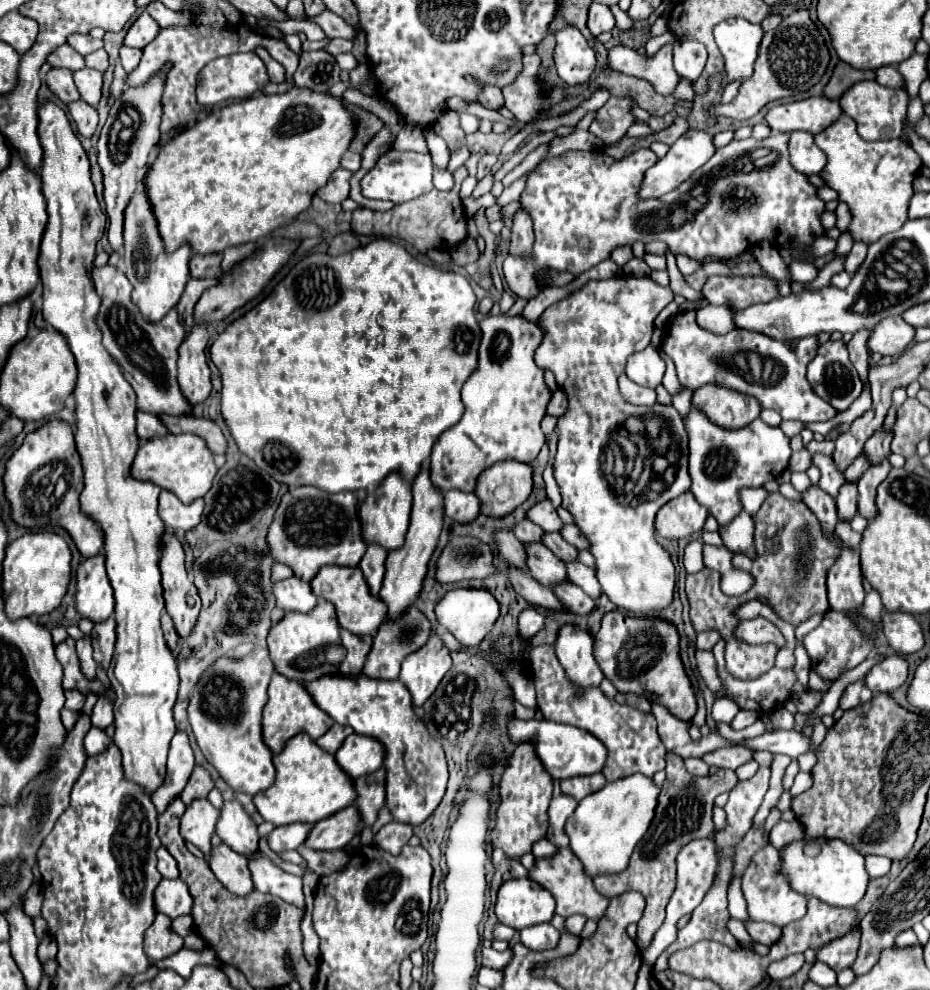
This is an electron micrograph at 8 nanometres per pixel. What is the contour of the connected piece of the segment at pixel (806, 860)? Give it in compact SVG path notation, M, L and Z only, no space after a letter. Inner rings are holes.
M824 837L802 839L786 845L782 851L782 871L798 893L816 897L832 907L854 907L864 897L870 879L864 867L864 855L860 855L856 847L840 839L828 841Z

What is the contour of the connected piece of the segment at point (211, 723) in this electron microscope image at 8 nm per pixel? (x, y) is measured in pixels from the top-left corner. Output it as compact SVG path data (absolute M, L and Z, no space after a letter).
M254 647L240 661L218 659L198 679L190 693L188 719L196 741L220 777L242 793L256 795L274 783L276 769L272 751L262 741L262 709L268 701L268 683L274 673L272 659L266 649Z

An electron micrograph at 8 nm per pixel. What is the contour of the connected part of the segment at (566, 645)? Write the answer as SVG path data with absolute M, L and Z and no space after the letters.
M562 625L556 641L556 655L566 669L568 677L582 685L600 685L604 673L594 659L594 635L588 629L578 629L576 625Z

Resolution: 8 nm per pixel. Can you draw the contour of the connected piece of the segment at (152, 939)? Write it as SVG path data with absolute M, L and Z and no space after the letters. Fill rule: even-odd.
M158 913L144 933L144 951L150 961L160 961L182 949L182 937L172 931L172 919Z

